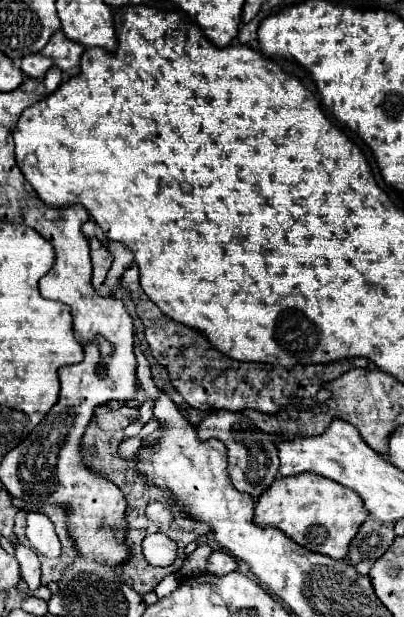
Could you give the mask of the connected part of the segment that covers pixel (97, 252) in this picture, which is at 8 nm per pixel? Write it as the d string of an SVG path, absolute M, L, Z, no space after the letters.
M91 237L89 245L91 245L91 261L93 261L93 287L99 289L107 277L109 267L111 267L109 265L109 251L97 237Z

